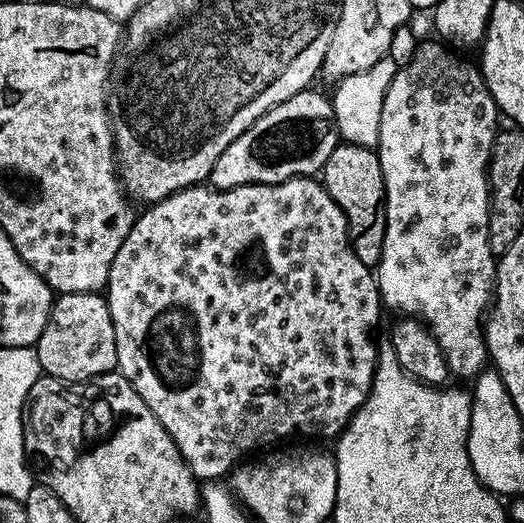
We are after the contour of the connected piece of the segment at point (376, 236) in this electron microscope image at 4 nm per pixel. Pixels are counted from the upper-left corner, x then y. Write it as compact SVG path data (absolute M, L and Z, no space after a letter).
M339 142L332 154L328 154L328 162L320 173L320 182L326 187L328 194L332 194L336 206L340 206L344 214L350 231L350 245L356 258L360 258L364 266L373 269L382 257L386 229L386 191L377 151Z

